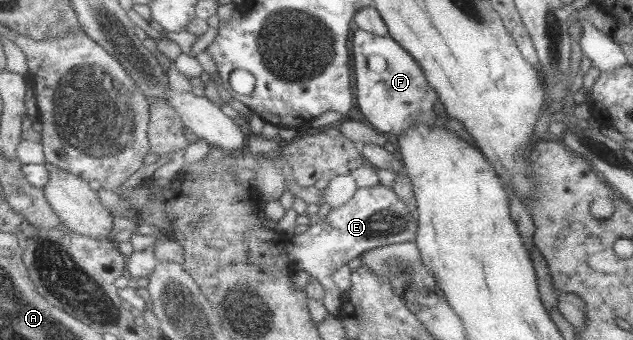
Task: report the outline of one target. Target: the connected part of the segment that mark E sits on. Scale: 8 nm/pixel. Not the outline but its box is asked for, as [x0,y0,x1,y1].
[288,184,419,316]

